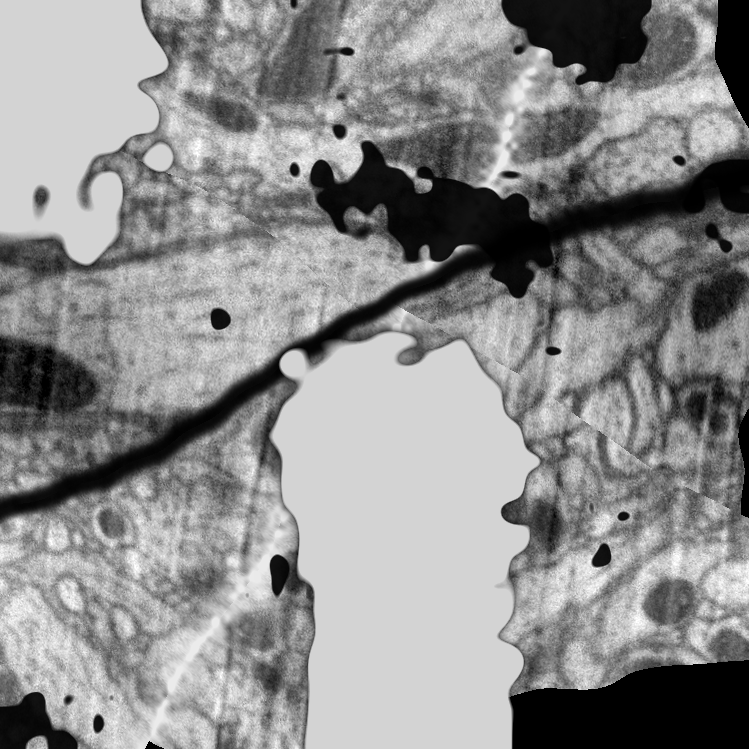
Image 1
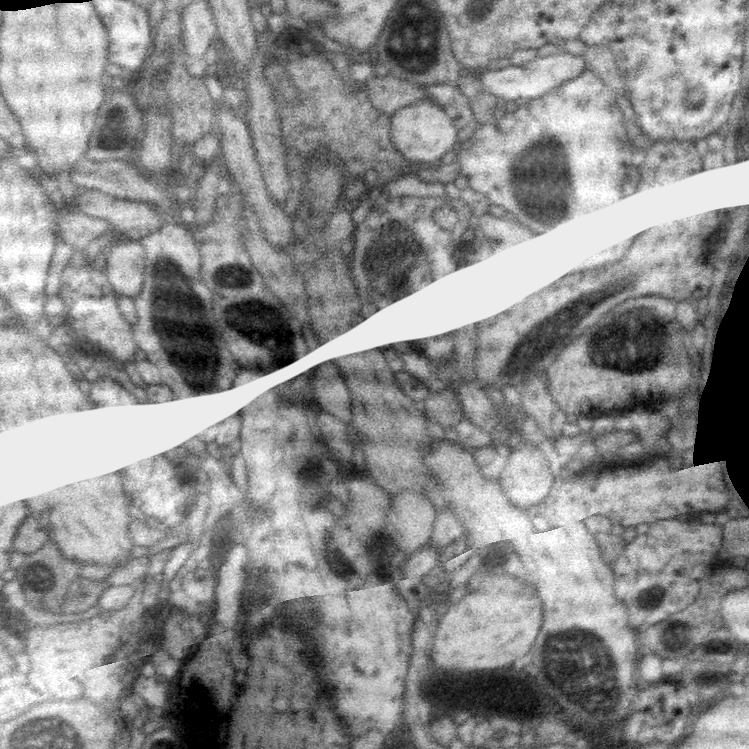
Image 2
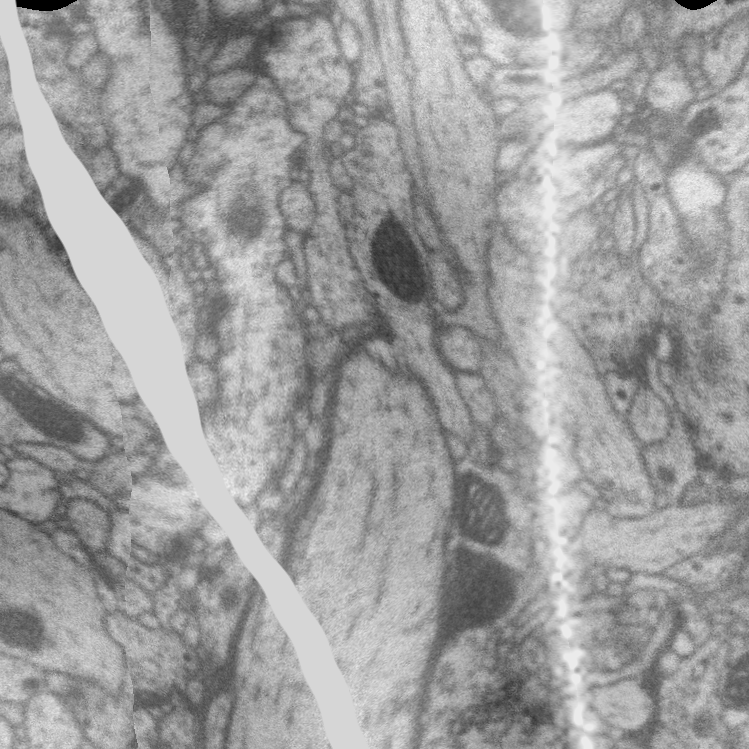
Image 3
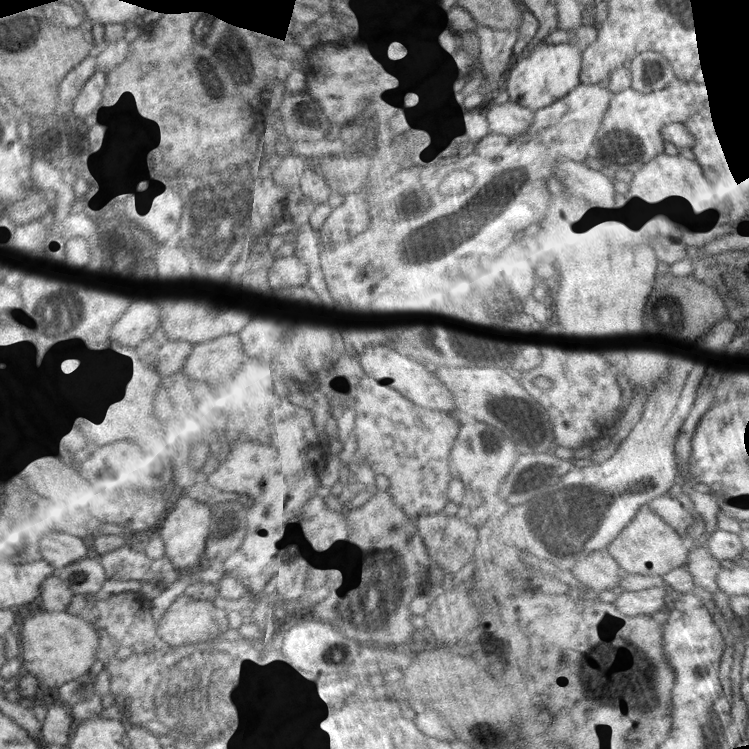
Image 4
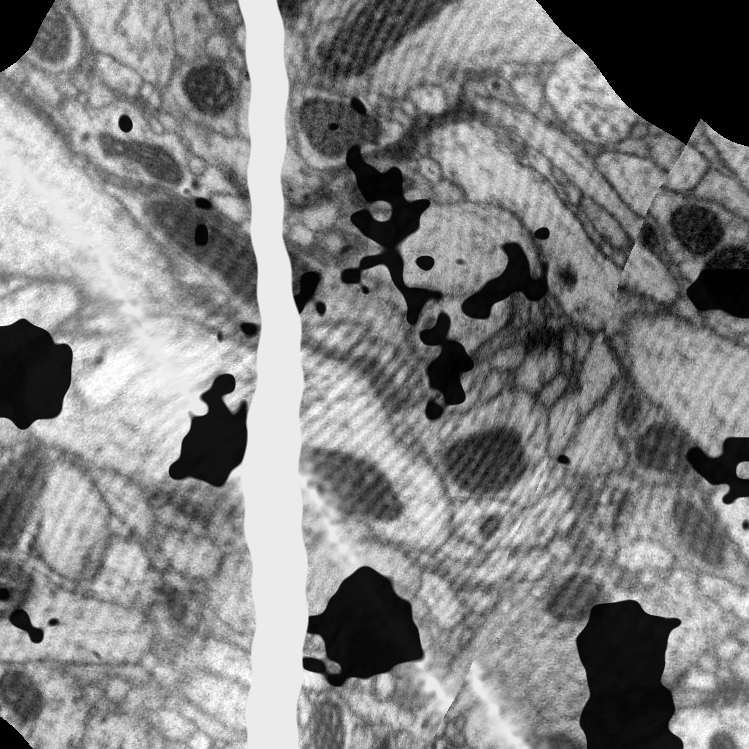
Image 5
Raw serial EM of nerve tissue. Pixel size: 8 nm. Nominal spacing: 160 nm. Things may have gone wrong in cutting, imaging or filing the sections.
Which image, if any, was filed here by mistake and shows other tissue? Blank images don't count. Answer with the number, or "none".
4

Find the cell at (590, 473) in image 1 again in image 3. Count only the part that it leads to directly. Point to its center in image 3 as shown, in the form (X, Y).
(576, 237)

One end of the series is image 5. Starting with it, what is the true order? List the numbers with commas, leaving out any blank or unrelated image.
5, 2, 3, 1

